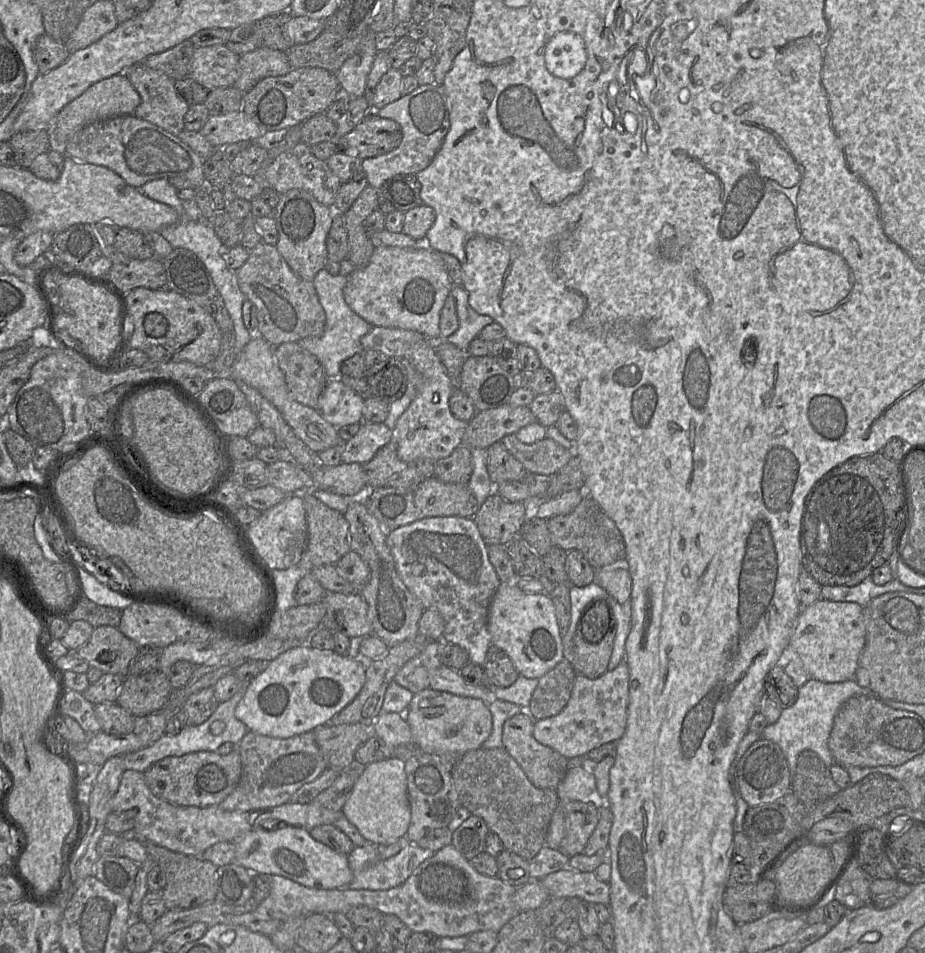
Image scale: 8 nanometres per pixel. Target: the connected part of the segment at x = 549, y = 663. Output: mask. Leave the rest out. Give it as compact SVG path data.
M514 581L501 582L488 613L491 642L511 659L518 673L541 678L564 659L561 629L552 599L545 593L525 593Z

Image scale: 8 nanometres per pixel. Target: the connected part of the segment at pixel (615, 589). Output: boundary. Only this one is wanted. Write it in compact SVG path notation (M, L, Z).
M626 559L597 570L596 582L618 603L630 602L632 579Z

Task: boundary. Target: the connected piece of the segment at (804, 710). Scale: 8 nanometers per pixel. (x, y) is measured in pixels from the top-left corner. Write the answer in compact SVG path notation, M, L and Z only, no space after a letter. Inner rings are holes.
M809 678L805 682L805 684L803 684L801 687L798 688L798 695L797 695L797 699L795 700L795 702L791 706L782 709L781 715L779 716L778 720L775 723L768 724L764 728L763 732L761 733L761 738L771 740L771 741L777 743L781 747L781 749L782 749L782 751L785 755L785 758L787 760L787 763L788 763L788 766L789 766L789 769L790 769L790 772L791 772L791 791L792 791L792 775L795 773L795 770L796 770L798 756L803 750L812 750L812 751L814 751L818 755L818 757L821 759L821 761L828 768L835 763L834 759L833 759L833 756L832 756L832 753L831 753L831 751L828 747L828 739L829 739L829 735L830 735L830 732L831 732L832 727L833 727L834 717L835 717L836 713L838 712L838 710L840 709L840 707L849 698L851 698L853 696L858 696L858 695L876 696L872 690L870 690L869 688L864 688L864 687L860 686L854 679L849 679L849 680L842 681L842 682L828 683L828 682L822 682L822 681L816 680L814 678Z

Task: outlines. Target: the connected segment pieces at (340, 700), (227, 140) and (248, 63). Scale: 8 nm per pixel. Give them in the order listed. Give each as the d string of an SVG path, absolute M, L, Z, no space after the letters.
M307 644L291 648L270 661L267 668L250 680L247 691L235 709L235 716L249 731L275 738L289 738L330 724L342 709L350 704L365 683L365 663L362 658L350 658L333 651L321 651Z
M240 110L227 114L209 115L199 132L215 149L218 149L239 141L256 141L266 131Z
M260 46L239 57L237 78L233 86L242 93L246 93L261 79L282 76L291 69L285 52Z

